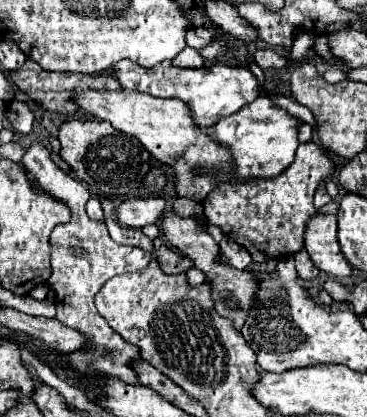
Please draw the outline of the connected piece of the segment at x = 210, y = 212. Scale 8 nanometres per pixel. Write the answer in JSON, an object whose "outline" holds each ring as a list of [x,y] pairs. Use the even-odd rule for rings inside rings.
{"outline":[[[314,141],[298,147],[294,163],[272,179],[252,179],[238,184],[238,187],[220,185],[204,199],[206,219],[222,229],[226,237],[242,245],[254,261],[266,261],[278,255],[292,255],[302,249],[304,229],[316,209],[312,197],[318,185],[334,173],[334,161]]]}

